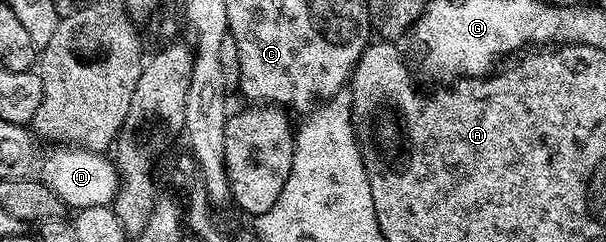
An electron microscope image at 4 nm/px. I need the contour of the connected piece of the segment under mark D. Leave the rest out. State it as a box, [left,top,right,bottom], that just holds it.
[19,141,118,209]

